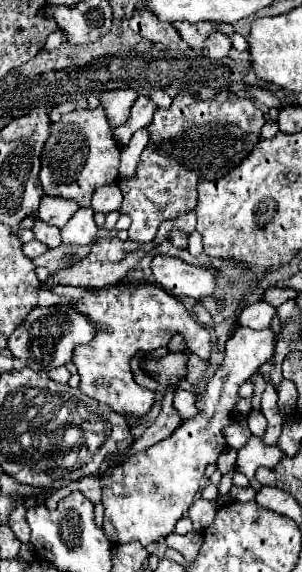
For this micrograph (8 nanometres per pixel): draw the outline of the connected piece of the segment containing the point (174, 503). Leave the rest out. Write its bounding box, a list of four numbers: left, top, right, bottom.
[102,327,282,547]

